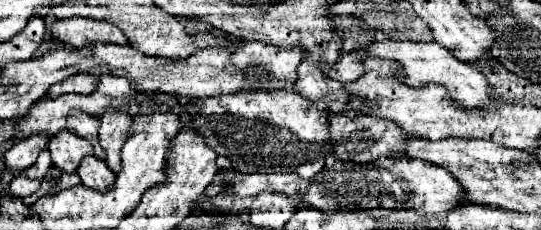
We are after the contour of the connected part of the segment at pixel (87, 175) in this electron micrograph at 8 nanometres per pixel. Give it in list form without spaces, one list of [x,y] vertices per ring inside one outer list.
[[[94,155],[84,157],[84,161],[78,167],[78,175],[82,179],[82,185],[100,193],[106,193],[108,189],[112,189],[116,175],[106,167],[104,161],[96,159]]]

